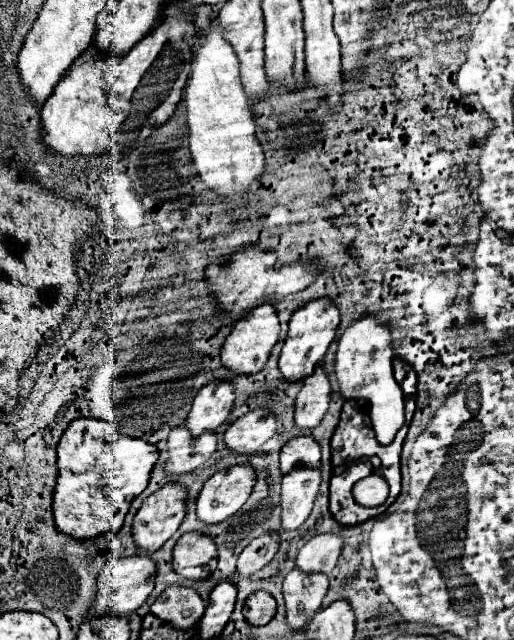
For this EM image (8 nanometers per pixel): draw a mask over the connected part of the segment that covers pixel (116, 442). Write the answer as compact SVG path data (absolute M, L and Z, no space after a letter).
M78 418L74 420L58 442L58 482L54 488L54 522L56 528L72 538L94 538L98 534L120 530L124 516L130 508L130 502L148 486L150 470L158 460L158 452L152 444L120 434L112 424L94 420L94 418Z

